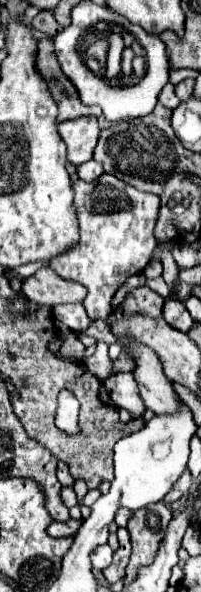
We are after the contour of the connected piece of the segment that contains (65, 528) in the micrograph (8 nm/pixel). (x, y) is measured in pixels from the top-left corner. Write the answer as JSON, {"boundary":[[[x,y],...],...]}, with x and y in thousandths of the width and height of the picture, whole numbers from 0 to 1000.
{"boundary":[[[348,877],[338,883],[249,883],[249,890],[229,894],[239,897],[239,904],[249,907],[348,907],[348,904],[378,904],[378,897],[388,897],[388,890],[398,890],[408,883],[398,880],[368,880],[368,877]]]}

